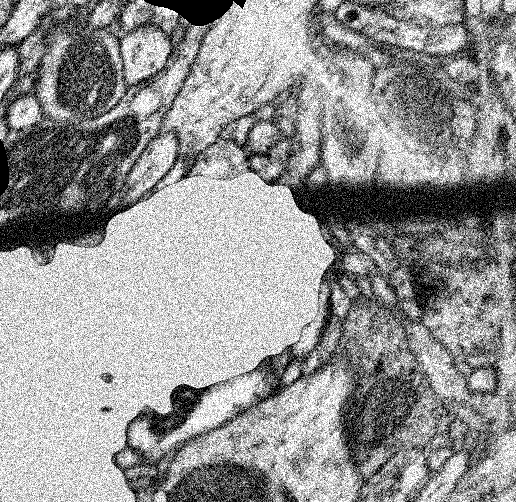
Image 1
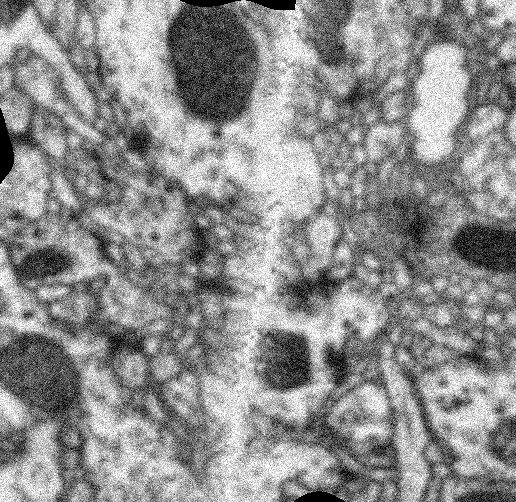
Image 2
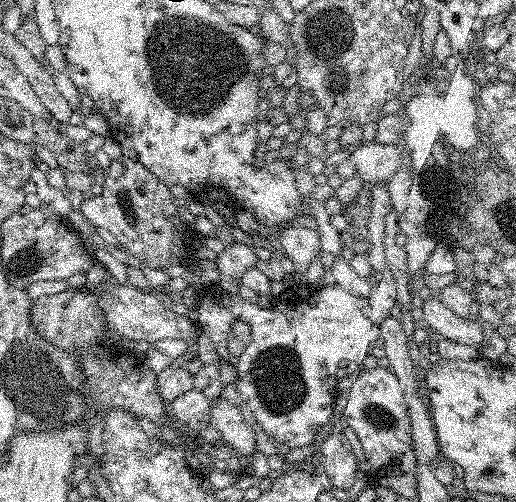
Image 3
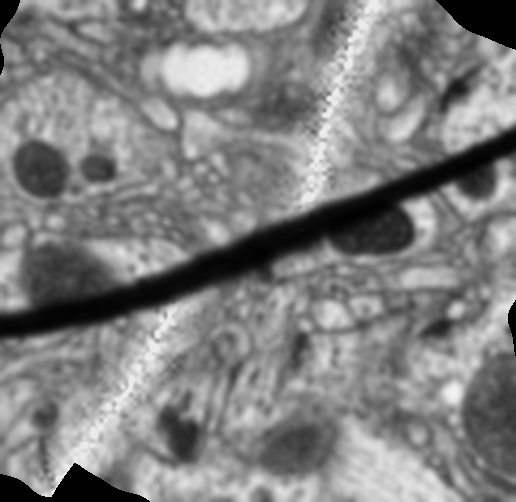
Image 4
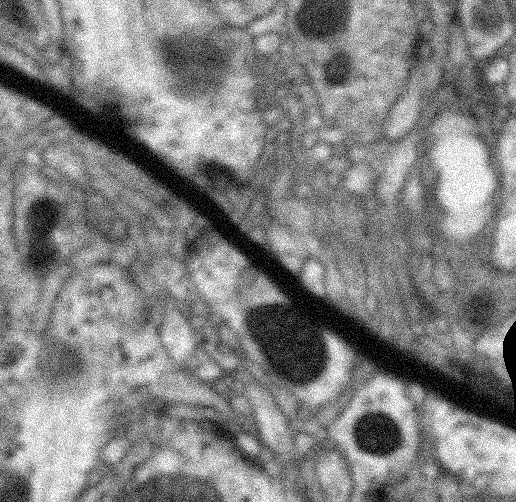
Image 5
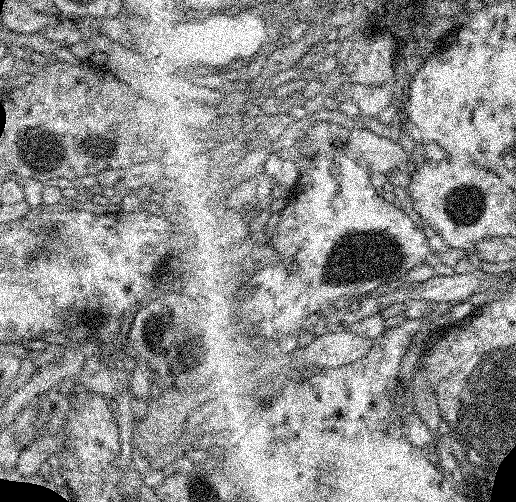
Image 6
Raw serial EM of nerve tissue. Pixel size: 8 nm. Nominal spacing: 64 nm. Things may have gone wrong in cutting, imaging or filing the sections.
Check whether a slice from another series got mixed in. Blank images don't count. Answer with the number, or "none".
1

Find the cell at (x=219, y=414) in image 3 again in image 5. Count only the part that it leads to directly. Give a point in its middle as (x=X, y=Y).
(x=273, y=424)

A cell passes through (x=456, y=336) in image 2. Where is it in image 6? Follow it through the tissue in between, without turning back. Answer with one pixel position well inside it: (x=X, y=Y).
(x=370, y=100)

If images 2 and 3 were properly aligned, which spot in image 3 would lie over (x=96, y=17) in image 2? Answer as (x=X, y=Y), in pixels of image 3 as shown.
(x=60, y=18)

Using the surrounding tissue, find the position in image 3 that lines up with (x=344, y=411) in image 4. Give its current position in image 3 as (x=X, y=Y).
(x=83, y=417)

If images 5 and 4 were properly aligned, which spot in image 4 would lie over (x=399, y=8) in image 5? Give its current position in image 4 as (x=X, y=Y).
(x=49, y=86)

